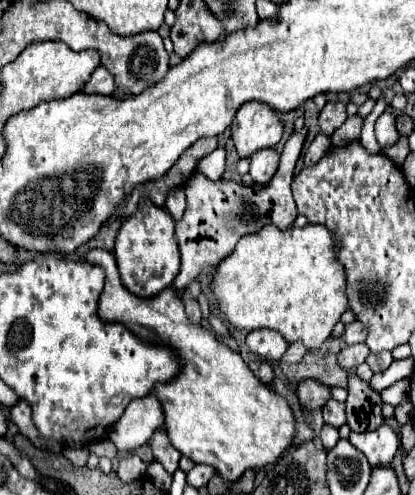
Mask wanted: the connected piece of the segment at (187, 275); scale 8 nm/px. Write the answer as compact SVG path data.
M307 126L289 136L281 154L279 168L269 184L239 186L227 180L211 182L199 172L187 182L185 186L187 210L183 218L175 222L175 238L179 242L179 252L181 252L181 272L173 282L175 292L183 292L185 286L189 286L201 274L203 268L215 266L223 258L227 258L233 252L239 238L259 232L265 224L275 224L279 230L287 230L289 226L293 226L297 218L297 208L291 194L291 182L305 136L307 136Z

